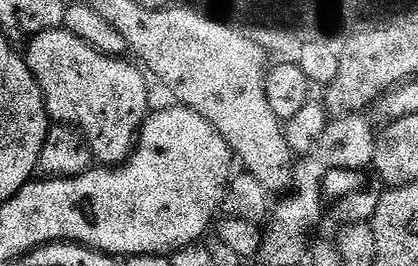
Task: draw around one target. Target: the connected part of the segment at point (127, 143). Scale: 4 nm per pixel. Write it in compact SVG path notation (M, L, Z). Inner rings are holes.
M64 27L32 37L28 44L29 49L24 49L23 52L25 63L29 65L31 74L37 79L50 121L67 124L70 128L82 132L98 165L116 166L125 163L136 145L141 125L151 112L150 81L146 73L136 63L128 64L128 59L103 55L87 42L83 42L83 38L75 38L75 34L65 31Z

